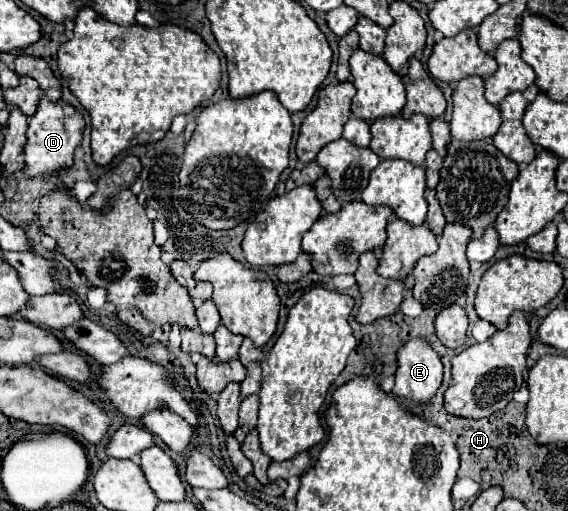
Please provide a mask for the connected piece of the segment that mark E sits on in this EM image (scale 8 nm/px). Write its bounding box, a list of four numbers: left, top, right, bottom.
[394,339,442,405]

